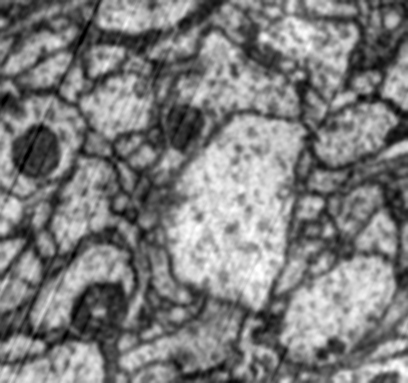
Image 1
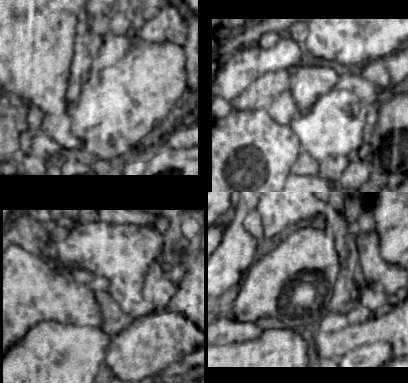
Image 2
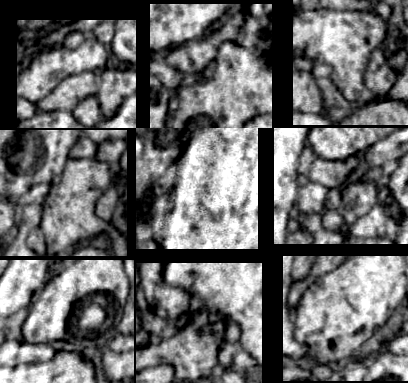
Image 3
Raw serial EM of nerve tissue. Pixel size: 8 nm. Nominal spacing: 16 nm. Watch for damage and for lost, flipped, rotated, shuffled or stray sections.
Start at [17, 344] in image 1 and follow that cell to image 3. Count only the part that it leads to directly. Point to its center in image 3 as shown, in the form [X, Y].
[12, 353]

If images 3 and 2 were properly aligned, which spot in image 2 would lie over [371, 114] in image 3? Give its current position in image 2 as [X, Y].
[148, 327]

